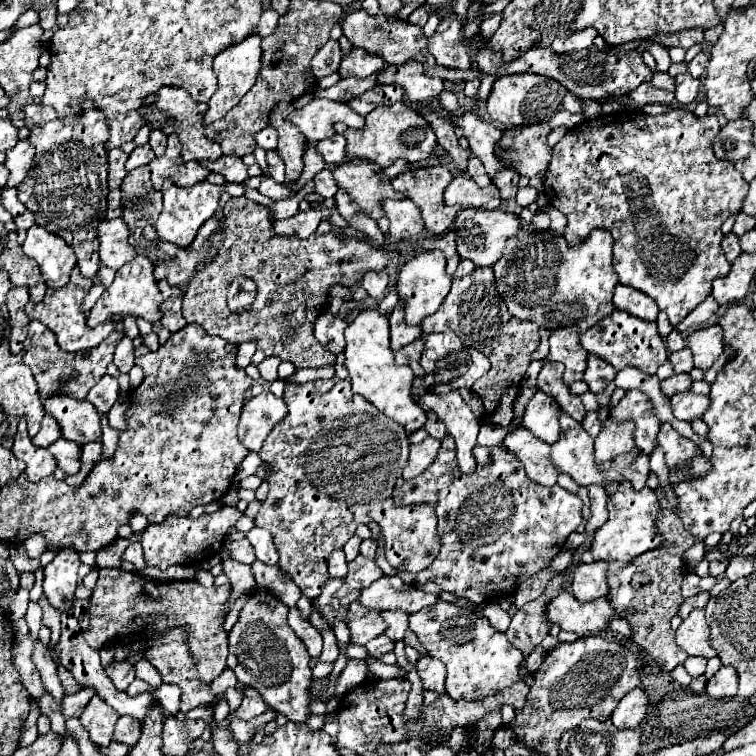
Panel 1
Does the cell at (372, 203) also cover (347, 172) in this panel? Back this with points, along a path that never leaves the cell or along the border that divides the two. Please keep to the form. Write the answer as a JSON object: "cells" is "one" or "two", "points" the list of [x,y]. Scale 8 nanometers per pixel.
{"cells":"one","points":[[363,180]]}

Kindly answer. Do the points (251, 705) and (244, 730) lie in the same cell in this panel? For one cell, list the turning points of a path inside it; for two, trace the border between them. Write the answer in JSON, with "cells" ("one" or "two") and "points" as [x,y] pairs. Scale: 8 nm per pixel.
{"cells":"two","points":[[228,726],[233,720],[249,721],[255,719],[256,717],[263,715],[266,711],[268,711],[269,708]]}

